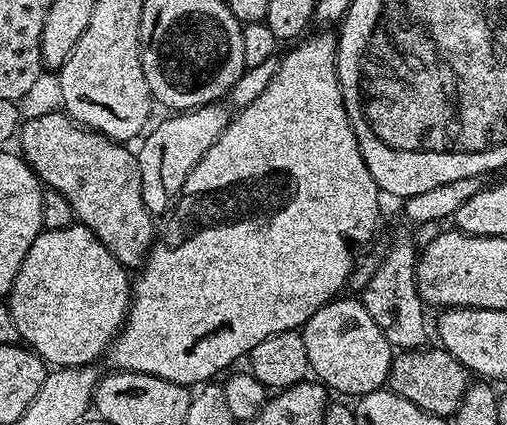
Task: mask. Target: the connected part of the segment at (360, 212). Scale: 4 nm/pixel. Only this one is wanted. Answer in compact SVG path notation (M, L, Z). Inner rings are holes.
M334 33L313 34L296 41L290 47L292 50L279 58L277 76L269 80L269 88L265 88L265 92L261 92L261 96L257 96L253 104L242 107L232 117L225 132L221 132L221 136L213 144L213 148L209 148L209 152L201 156L193 172L189 172L174 206L162 215L157 233L151 240L151 249L147 251L147 257L136 273L140 274L136 278L134 275L133 278L133 293L127 311L127 321L107 347L105 362L111 365L112 371L157 376L188 388L194 387L194 382L210 383L214 374L222 375L231 368L226 366L233 365L238 358L239 361L246 359L251 350L257 348L257 344L261 344L261 340L277 333L298 331L307 323L309 316L313 316L313 312L317 312L326 302L332 301L342 291L339 289L348 285L353 269L351 245L354 242L367 242L374 236L375 225L379 222L381 191L361 156L357 136L353 132L350 120L347 119L347 109L343 103L337 72L339 39Z

